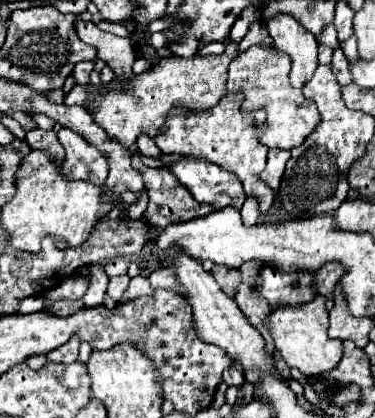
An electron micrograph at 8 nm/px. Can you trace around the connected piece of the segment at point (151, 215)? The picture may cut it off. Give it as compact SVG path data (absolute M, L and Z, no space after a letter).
M140 154L132 156L132 168L138 170L144 176L144 184L148 188L150 202L148 202L148 208L144 212L144 220L148 224L152 224L158 230L164 230L168 224L194 220L194 218L200 218L200 216L206 216L206 214L212 212L212 206L196 202L192 198L192 194L188 194L188 190L184 190L184 186L180 186L180 182L176 182L176 176L170 170L166 170L166 168L148 168L140 162L140 158L142 158Z

